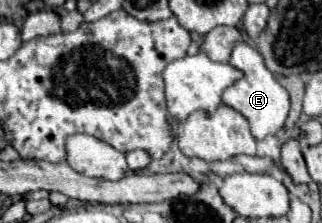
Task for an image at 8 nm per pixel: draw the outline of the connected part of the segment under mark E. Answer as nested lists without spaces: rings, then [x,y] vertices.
[[[238,42],[234,46],[228,64],[232,64],[236,70],[244,72],[244,76],[240,80],[236,80],[230,88],[224,90],[222,102],[226,106],[234,108],[236,112],[240,112],[250,122],[250,130],[252,130],[254,138],[262,140],[270,134],[276,134],[284,126],[288,110],[290,110],[288,92],[276,82],[274,74],[264,66],[264,58],[260,56],[260,52],[256,48],[252,48],[248,42]]]

